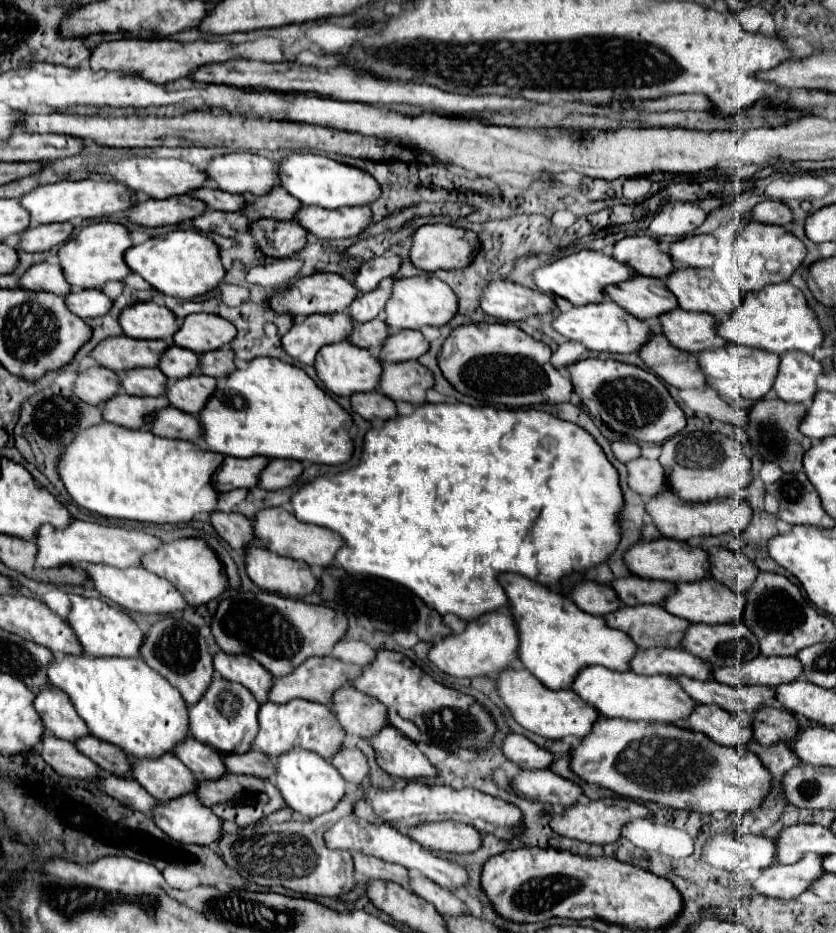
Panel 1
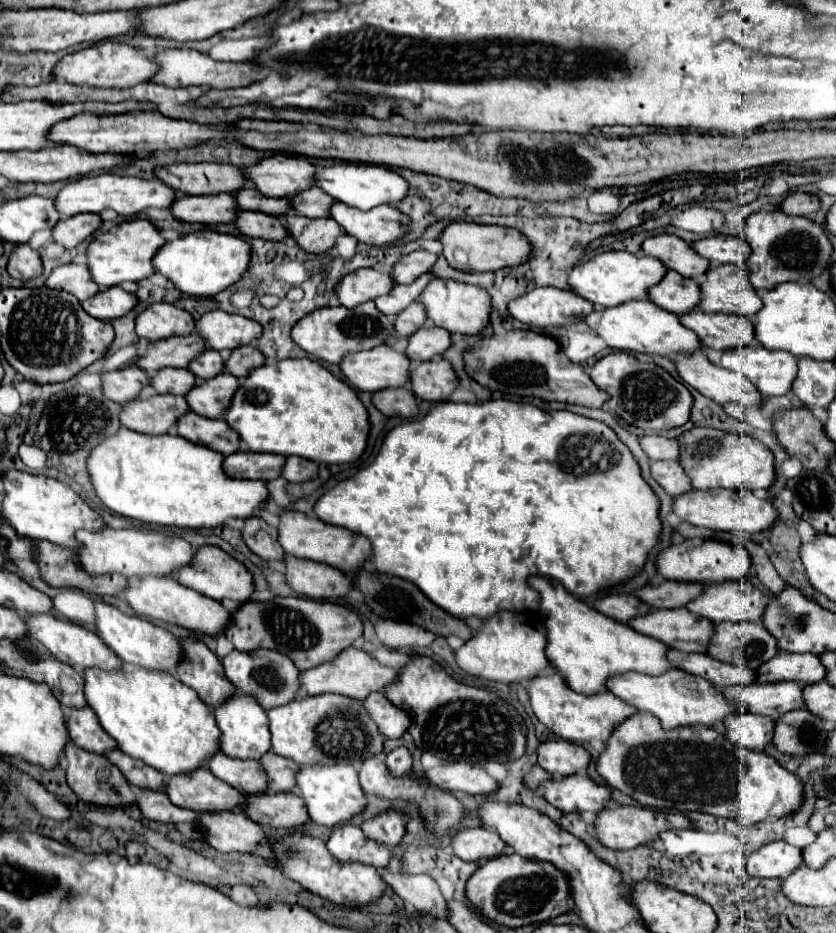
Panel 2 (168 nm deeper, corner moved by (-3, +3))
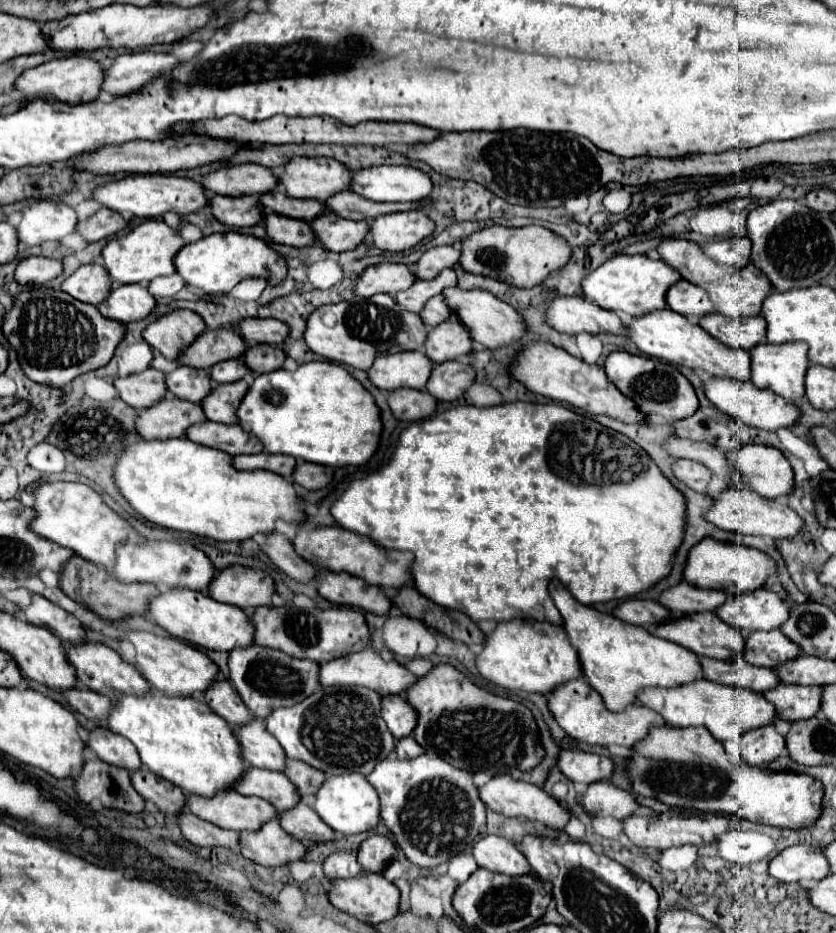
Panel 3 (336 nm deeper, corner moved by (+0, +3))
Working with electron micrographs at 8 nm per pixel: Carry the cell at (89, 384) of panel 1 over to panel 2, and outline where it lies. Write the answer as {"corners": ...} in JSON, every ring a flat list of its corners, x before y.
{"corners":[[133,365,133,367,119,369,119,371,103,373,101,381,103,381,103,393,111,401,115,401,119,405,127,405,127,401,131,403,133,399,139,397,141,389,145,385,149,385,151,377,147,375,145,369,137,369]]}

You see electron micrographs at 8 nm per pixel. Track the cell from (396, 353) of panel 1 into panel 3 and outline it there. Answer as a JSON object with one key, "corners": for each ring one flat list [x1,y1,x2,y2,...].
{"corners":[[448,319,428,331,424,353,432,363,444,363,450,359,458,359,472,349,472,339,466,329,456,321]]}

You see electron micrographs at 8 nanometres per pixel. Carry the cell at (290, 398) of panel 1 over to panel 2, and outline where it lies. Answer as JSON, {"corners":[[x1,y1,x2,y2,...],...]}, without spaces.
{"corners":[[285,359,277,365,263,365,253,369,249,377,241,379,241,387,237,389,223,419,241,435,241,441,247,443,249,451,279,453,285,457,297,455,317,463,357,461,367,447,371,429,369,413,361,403,357,391,313,359]]}

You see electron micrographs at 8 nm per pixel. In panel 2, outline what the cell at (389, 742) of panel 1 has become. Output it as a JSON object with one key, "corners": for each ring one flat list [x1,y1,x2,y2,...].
{"corners":[[449,763,445,767,433,767,425,771,427,779,441,789,465,791,469,795,491,795,499,789,499,783,483,769,465,763]]}

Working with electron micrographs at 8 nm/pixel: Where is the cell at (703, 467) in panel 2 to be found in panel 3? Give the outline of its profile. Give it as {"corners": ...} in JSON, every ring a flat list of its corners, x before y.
{"corners":[[744,445,738,451,730,451,728,453,728,463,732,467,732,487,750,487,752,491,756,491,762,497,768,499,776,499,776,497,784,497,792,491,792,467,786,461,786,457,768,445]]}

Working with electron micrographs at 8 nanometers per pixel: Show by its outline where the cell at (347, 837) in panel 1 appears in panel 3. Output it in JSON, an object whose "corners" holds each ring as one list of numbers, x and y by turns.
{"corners":[[334,851,324,859,324,875,328,879,348,879,362,873,356,851]]}

